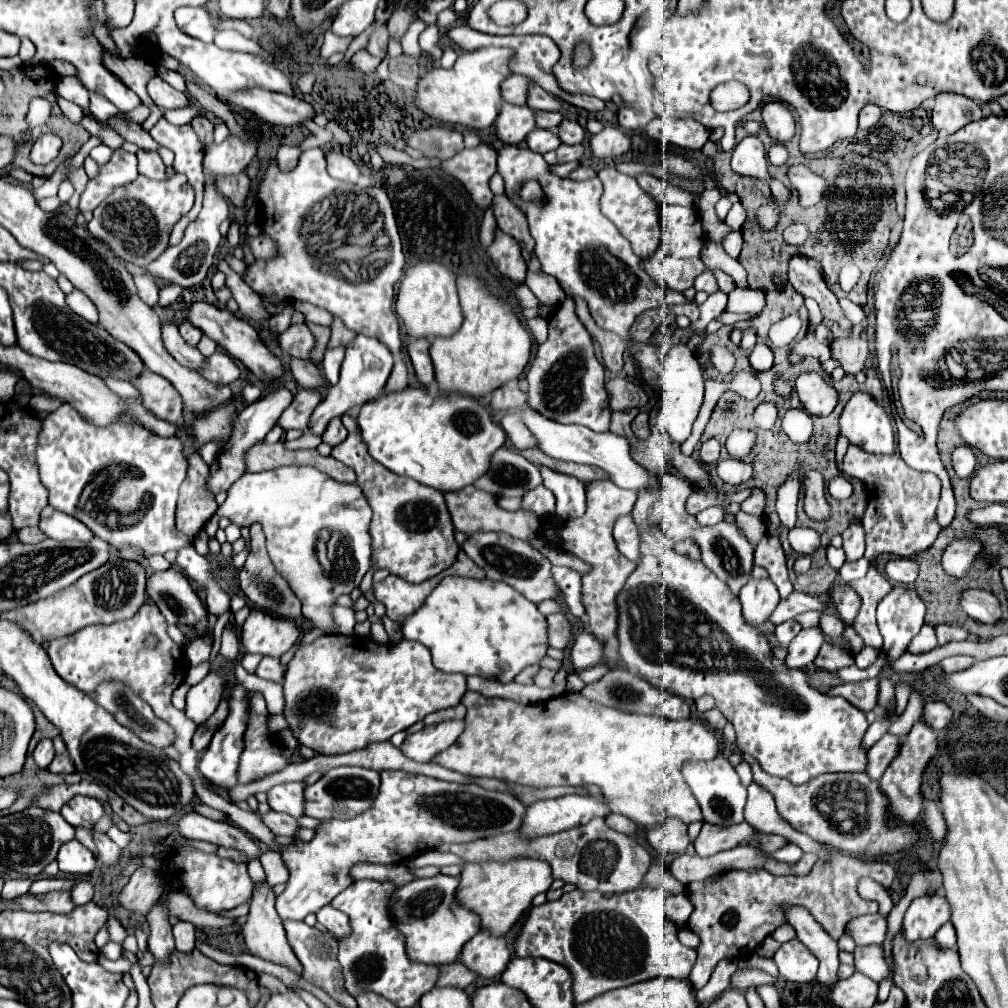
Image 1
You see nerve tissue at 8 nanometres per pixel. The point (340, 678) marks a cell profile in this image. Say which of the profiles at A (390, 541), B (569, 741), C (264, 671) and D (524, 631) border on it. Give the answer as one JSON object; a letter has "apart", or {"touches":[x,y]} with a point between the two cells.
{"A":"apart","B":{"touches":[463,695]},"C":{"touches":[284,675]},"D":{"touches":[431,658]}}

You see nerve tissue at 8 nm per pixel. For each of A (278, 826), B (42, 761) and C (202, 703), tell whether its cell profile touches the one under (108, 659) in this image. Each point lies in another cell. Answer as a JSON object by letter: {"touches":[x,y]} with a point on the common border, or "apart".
{"A":{"touches":[266,826]},"B":"apart","C":{"touches":[189,718]}}

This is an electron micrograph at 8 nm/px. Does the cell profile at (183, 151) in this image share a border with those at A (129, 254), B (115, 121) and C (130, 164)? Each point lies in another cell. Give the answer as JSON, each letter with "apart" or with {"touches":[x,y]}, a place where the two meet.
{"A":{"touches":[189,209]},"B":{"touches":[152,138]},"C":"apart"}

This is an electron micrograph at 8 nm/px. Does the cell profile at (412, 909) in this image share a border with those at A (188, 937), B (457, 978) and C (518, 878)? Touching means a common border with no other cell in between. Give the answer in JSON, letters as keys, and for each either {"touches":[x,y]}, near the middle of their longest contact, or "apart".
{"A":"apart","B":{"touches":[448,963]},"C":{"touches":[466,907]}}

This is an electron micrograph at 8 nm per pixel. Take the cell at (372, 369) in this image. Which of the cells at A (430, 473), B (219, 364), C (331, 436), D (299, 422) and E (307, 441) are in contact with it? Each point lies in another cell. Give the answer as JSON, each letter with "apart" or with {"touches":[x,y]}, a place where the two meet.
{"A":{"touches":[370,400]},"B":"apart","C":{"touches":[328,424]},"D":{"touches":[313,411]},"E":{"touches":[313,434]}}

